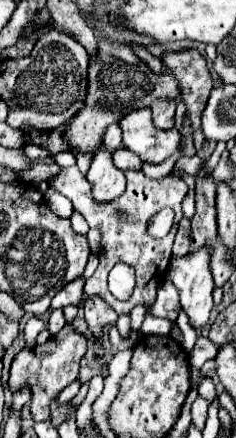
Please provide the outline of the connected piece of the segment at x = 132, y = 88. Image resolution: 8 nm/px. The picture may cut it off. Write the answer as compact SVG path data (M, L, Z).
M98 41L100 49L98 55L90 61L88 69L88 97L78 111L74 119L70 119L68 129L64 133L64 139L70 141L80 151L96 153L102 147L102 131L106 131L108 125L118 123L122 115L128 115L130 111L150 107L150 103L158 97L176 99L180 97L180 83L170 73L168 67L164 67L160 73L154 73L140 57L136 57L126 45L118 41Z

